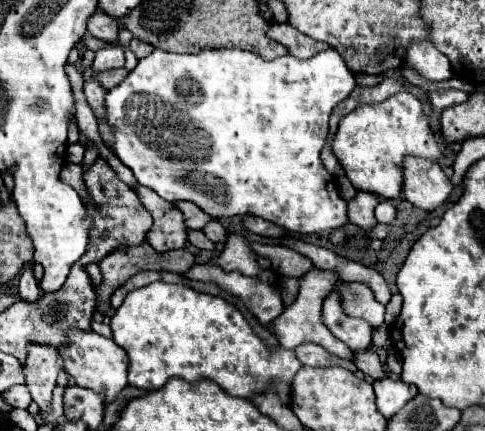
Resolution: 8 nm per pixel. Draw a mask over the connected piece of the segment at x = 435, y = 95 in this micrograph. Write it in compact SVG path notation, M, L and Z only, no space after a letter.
M439 90L439 92L429 92L429 102L433 108L437 110L445 110L449 106L461 104L469 98L469 94L461 92L461 90Z

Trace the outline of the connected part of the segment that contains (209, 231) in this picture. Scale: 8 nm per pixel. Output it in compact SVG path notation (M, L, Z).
M211 220L211 222L203 228L203 234L205 234L211 242L221 242L221 240L225 240L225 236L227 236L225 228L223 228L221 222L217 222L217 220Z

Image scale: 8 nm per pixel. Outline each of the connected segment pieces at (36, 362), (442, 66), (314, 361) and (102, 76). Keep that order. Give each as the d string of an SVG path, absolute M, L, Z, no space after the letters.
M29 344L27 348L29 356L25 362L25 384L33 396L33 400L39 404L41 412L49 408L51 392L57 384L57 374L61 370L59 354L47 344Z
M431 42L413 44L405 54L405 62L413 66L427 80L441 82L451 78L451 64L447 56L441 54Z
M299 344L299 348L295 348L295 356L297 356L297 360L303 366L331 366L331 364L339 364L339 366L343 366L343 368L347 368L353 373L358 371L356 366L349 360L343 360L343 358L339 358L335 354L329 354L327 350L323 350L317 344Z
M119 68L119 70L113 70L113 72L95 72L95 80L105 88L105 90L111 90L115 88L129 72L125 68Z

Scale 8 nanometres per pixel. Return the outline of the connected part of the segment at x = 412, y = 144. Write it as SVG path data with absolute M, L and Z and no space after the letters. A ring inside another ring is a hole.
M405 90L393 94L381 104L363 104L351 114L343 116L333 138L333 152L357 190L373 192L387 200L401 194L405 156L413 154L431 162L441 158L437 136L429 128L423 114L423 104Z

